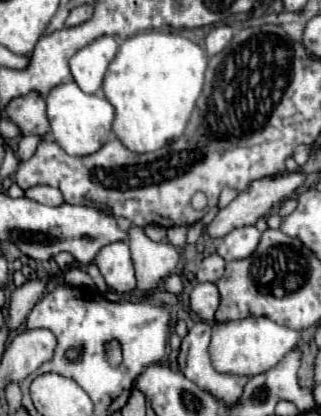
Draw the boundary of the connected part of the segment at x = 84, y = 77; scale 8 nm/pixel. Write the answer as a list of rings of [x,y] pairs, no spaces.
[[[100,37],[94,43],[82,47],[70,57],[70,71],[74,81],[84,93],[98,93],[102,89],[108,65],[118,53],[114,37]]]

